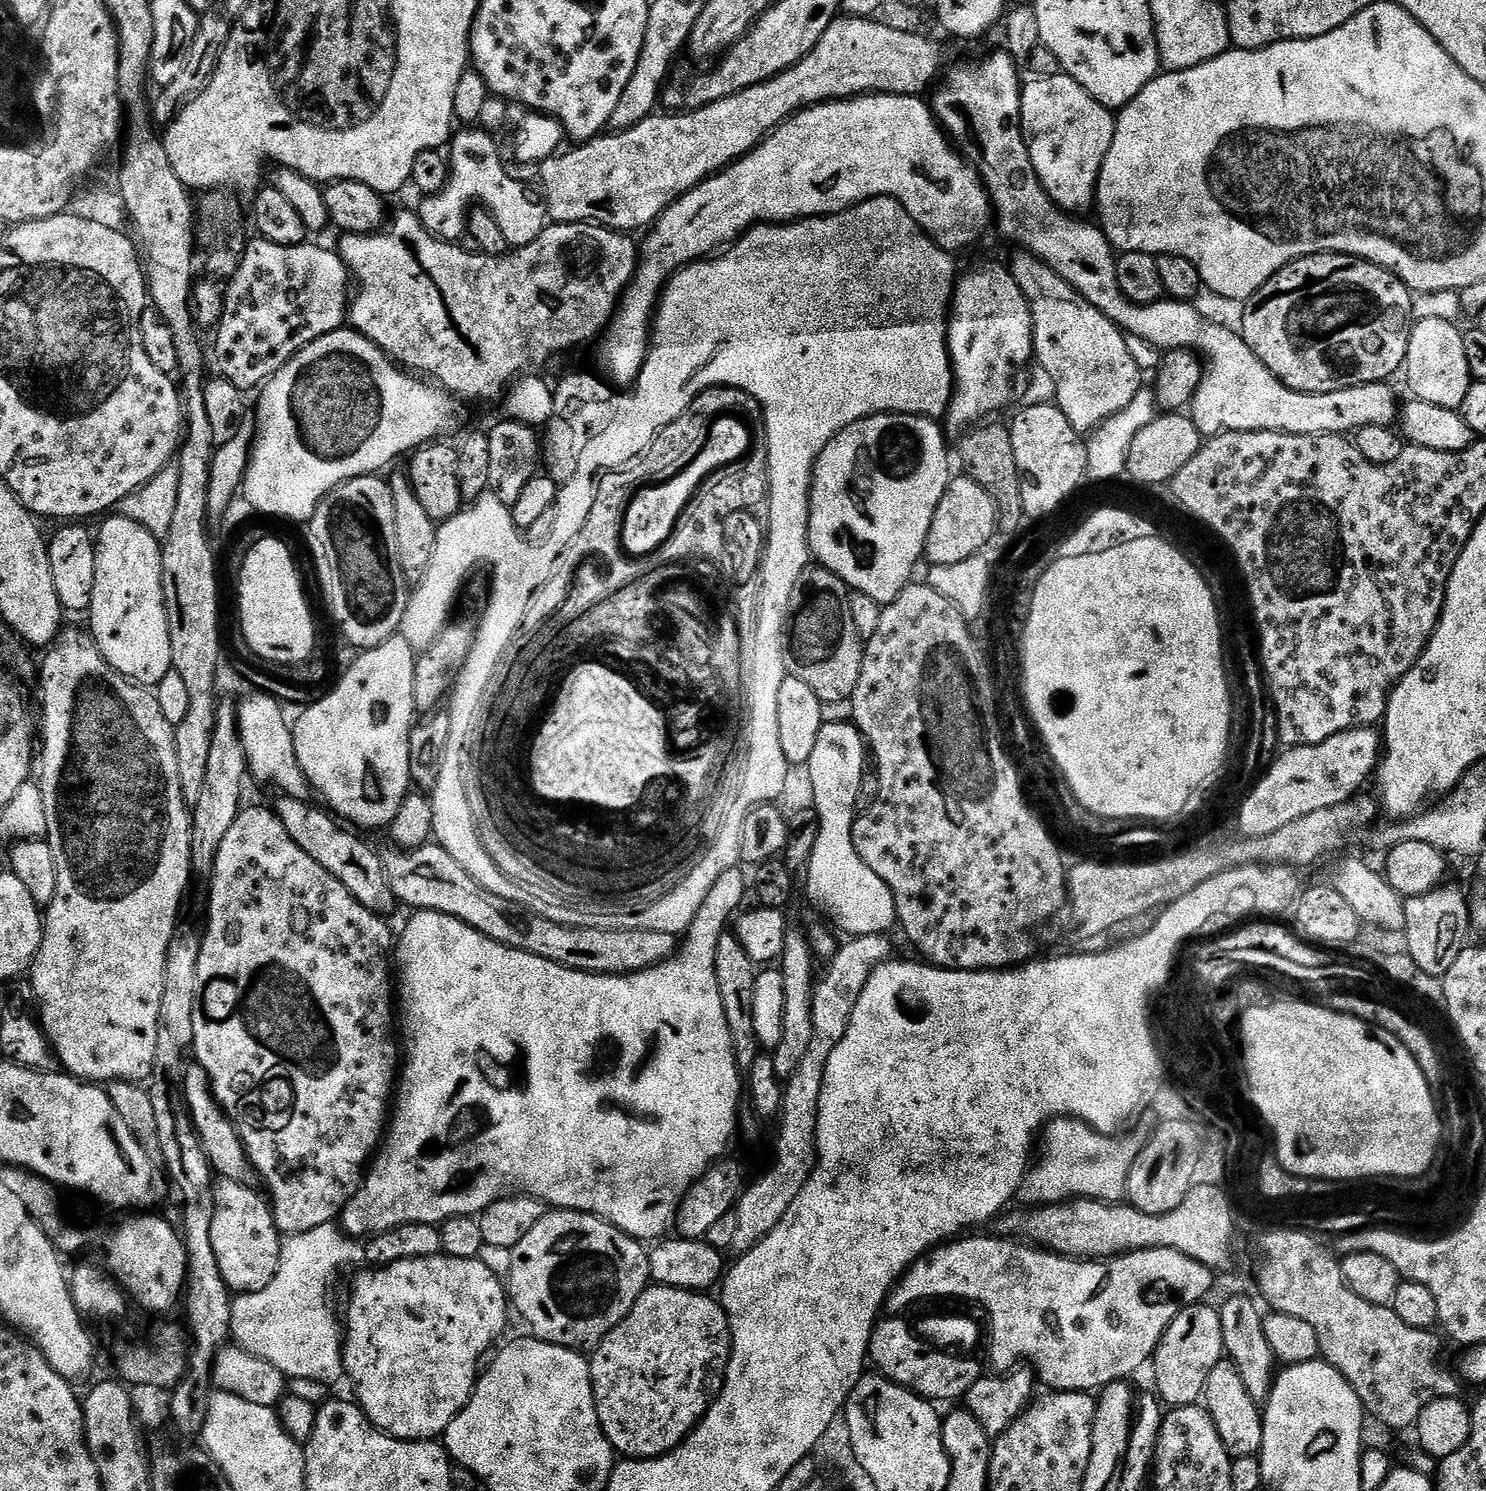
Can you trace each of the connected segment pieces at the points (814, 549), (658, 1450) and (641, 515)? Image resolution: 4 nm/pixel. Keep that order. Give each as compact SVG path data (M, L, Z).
M867 416L865 420L846 426L835 438L828 443L826 450L816 460L812 468L812 490L808 494L808 547L811 555L816 556L823 567L828 568L838 578L842 578L852 592L870 594L879 604L886 605L894 602L898 594L913 579L912 571L916 563L921 562L927 546L926 534L930 534L930 522L934 522L934 510L938 510L938 502L942 502L942 494L946 494L950 473L948 473L948 448L944 445L945 433L940 433L941 425L927 416Z
M649 1286L638 1298L638 1302L634 1302L630 1314L626 1314L626 1318L621 1324L614 1330L610 1330L610 1334L606 1334L603 1342L596 1345L591 1353L592 1389L596 1399L600 1425L606 1438L612 1443L613 1449L621 1457L633 1460L653 1460L656 1456L665 1456L667 1452L673 1452L692 1433L693 1428L699 1424L700 1417L708 1411L708 1407L724 1387L724 1373L728 1371L728 1357L732 1355L732 1330L728 1326L728 1313L717 1301L715 1304L708 1296L711 1295L687 1292L681 1288Z
M725 414L714 422L714 426L708 435L706 446L698 458L694 458L684 465L679 472L671 478L665 479L664 484L657 488L648 488L631 497L628 507L624 510L624 534L622 548L629 557L646 556L655 548L660 548L662 542L666 542L668 535L674 530L682 510L690 502L690 498L701 487L703 480L707 481L712 473L727 469L735 462L743 461L746 454L746 446L750 442L753 433L740 420L735 420L732 414Z

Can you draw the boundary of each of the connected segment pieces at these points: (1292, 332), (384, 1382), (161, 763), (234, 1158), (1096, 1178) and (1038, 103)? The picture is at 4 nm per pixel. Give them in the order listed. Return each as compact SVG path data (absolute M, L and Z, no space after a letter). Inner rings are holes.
M1323 252L1313 256L1303 256L1301 260L1294 260L1285 268L1279 268L1243 305L1244 317L1241 318L1238 328L1253 354L1273 372L1277 380L1281 380L1287 388L1295 392L1322 394L1334 390L1346 390L1363 384L1379 384L1391 381L1391 376L1403 369L1414 323L1412 316L1413 295L1412 289L1403 284L1393 272L1387 272L1385 268L1379 268L1377 264L1372 264L1368 260L1359 260L1356 256L1339 256L1333 252Z
M439 1255L431 1256L430 1258L414 1258L413 1260L403 1260L402 1262L394 1262L390 1266L385 1268L377 1268L375 1270L367 1270L352 1284L352 1297L348 1300L348 1324L346 1320L346 1327L342 1332L342 1347L344 1349L344 1371L347 1379L352 1379L352 1384L356 1387L355 1399L358 1401L361 1408L364 1409L365 1414L368 1416L368 1420L375 1428L380 1429L381 1432L385 1432L387 1436L393 1436L396 1440L414 1440L417 1442L432 1442L437 1438L443 1437L444 1431L450 1426L450 1422L454 1422L454 1418L459 1414L462 1409L470 1402L472 1397L472 1391L476 1389L476 1382L478 1379L478 1369L481 1367L480 1359L484 1356L484 1351L495 1342L496 1336L500 1336L504 1332L504 1327L508 1324L508 1312L510 1316L510 1301L506 1291L506 1284L501 1277L496 1276L493 1270L487 1268L486 1265L479 1259L467 1260L466 1258L454 1258L453 1256Z
M65 627L62 635L53 643L52 647L43 653L44 665L40 668L40 686L44 694L44 768L48 771L48 777L42 781L45 809L48 811L48 832L46 839L50 850L54 850L54 862L58 866L58 890L54 894L51 904L47 905L44 917L44 937L42 946L36 955L36 961L30 969L30 983L38 997L38 1020L44 1026L44 1034L48 1038L49 1045L54 1055L60 1060L63 1071L85 1082L111 1082L113 1080L134 1080L144 1082L151 1077L156 1066L156 1051L158 1050L158 1014L162 1006L162 986L164 985L164 971L166 970L166 958L168 947L172 941L172 935L178 930L176 919L180 916L180 903L184 900L184 891L188 883L194 880L192 870L192 814L189 804L182 798L182 782L178 782L178 754L174 750L174 738L176 737L174 726L166 722L161 708L158 706L155 695L147 687L134 684L125 678L121 672L115 672L106 662L106 658L98 650L96 641L87 631L79 632L76 628Z
M192 1066L185 1071L184 1100L188 1103L188 1112L192 1116L192 1124L200 1136L200 1141L204 1144L208 1161L212 1164L213 1173L226 1180L251 1185L252 1180L254 1180L254 1169L248 1160L244 1143L240 1140L240 1134L236 1131L235 1124L229 1120L217 1102L216 1095L212 1092L212 1082L208 1079L204 1068Z
M1061 1118L1051 1121L1042 1132L1044 1153L1041 1156L1039 1153L1034 1167L1024 1177L1024 1184L1018 1193L1019 1203L1024 1203L1021 1204L1024 1206L1055 1206L1061 1202L1071 1201L1073 1198L1087 1198L1105 1202L1123 1201L1130 1187L1128 1175L1132 1172L1132 1161L1138 1148L1128 1140L1119 1140L1111 1136L1104 1136L1101 1132L1095 1132L1082 1120Z
M1063 74L1057 76L1044 76L1041 80L1032 80L1023 85L1020 94L1020 125L1024 131L1024 141L1030 150L1030 162L1034 162L1034 170L1038 174L1038 178L1042 182L1042 186L1046 190L1046 194L1052 199L1053 204L1057 204L1059 208L1064 209L1069 214L1084 214L1084 211L1091 209L1096 202L1096 183L1100 177L1102 170L1102 162L1106 158L1106 154L1110 150L1110 142L1114 142L1114 130L1116 129L1116 116L1113 109L1102 106L1094 97L1083 88L1078 82L1074 82L1074 78Z

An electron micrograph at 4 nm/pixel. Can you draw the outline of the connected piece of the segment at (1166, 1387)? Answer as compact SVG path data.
M1211 1303L1190 1304L1181 1310L1164 1331L1156 1347L1156 1388L1159 1399L1172 1408L1197 1403L1204 1395L1206 1378L1220 1360L1225 1359L1220 1313Z

